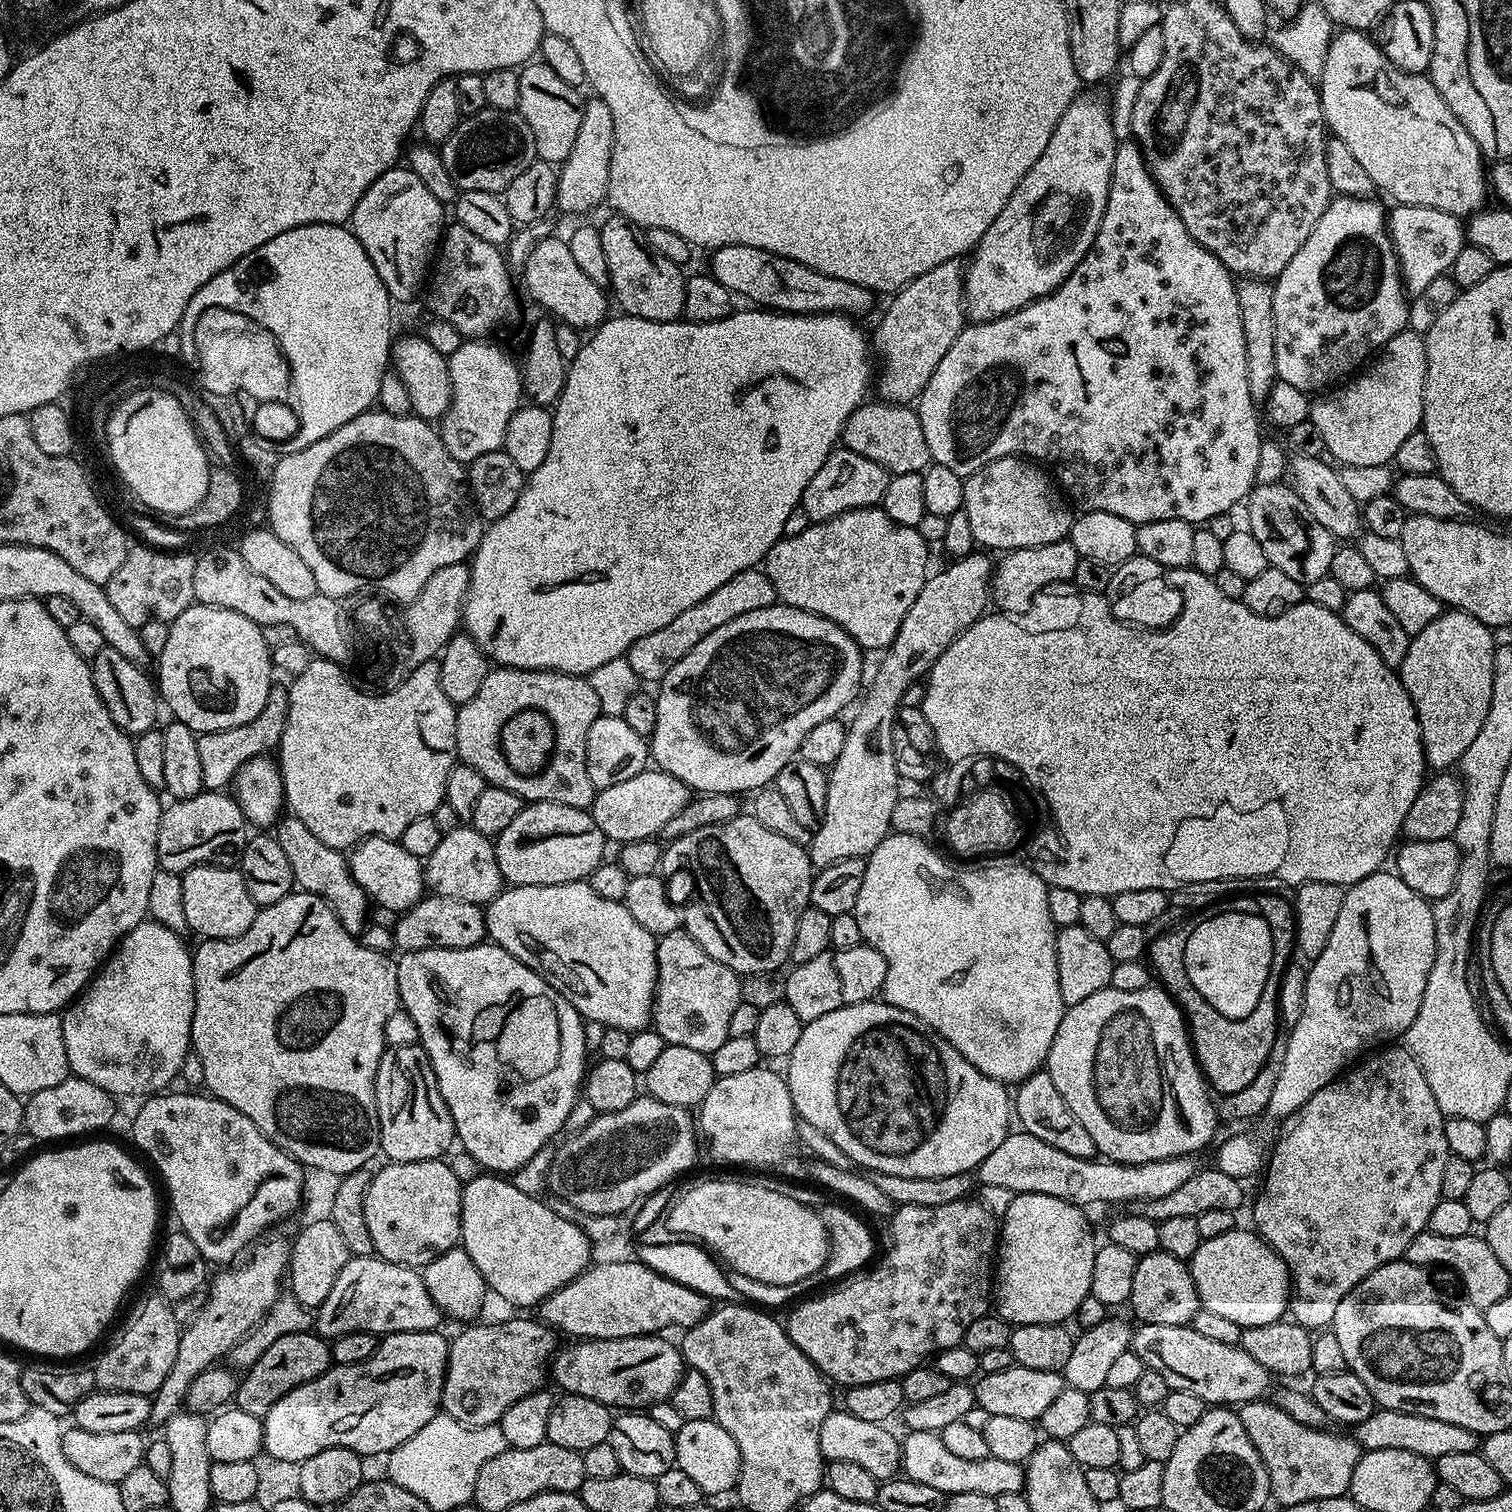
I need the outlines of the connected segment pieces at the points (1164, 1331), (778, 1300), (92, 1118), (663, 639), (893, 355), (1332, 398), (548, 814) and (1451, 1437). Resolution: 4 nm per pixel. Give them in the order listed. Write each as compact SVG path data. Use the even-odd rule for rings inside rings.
M1137 1323L1131 1329L1130 1350L1142 1358L1145 1369L1154 1374L1159 1374L1165 1381L1169 1390L1186 1390L1190 1394L1195 1394L1204 1400L1208 1406L1239 1406L1248 1404L1252 1400L1265 1399L1269 1394L1268 1387L1274 1381L1273 1373L1268 1371L1262 1362L1254 1362L1246 1350L1242 1350L1239 1344L1223 1344L1214 1342L1211 1338L1206 1338L1198 1334L1191 1326L1158 1326L1157 1324Z
M828 1204L825 1208L821 1207L819 1209L820 1217L826 1226L830 1241L828 1260L822 1266L822 1270L816 1271L814 1274L789 1285L772 1285L770 1283L758 1282L757 1280L747 1280L744 1284L747 1296L745 1299L766 1308L782 1306L792 1299L792 1301L795 1301L813 1293L816 1289L823 1287L824 1285L822 1284L826 1282L836 1279L836 1281L839 1281L841 1278L848 1278L853 1274L859 1273L873 1259L872 1251L875 1250L876 1244L872 1241L871 1230L855 1216L857 1213L851 1207L848 1208L839 1208L836 1204ZM868 1259L870 1260L867 1262ZM839 1276L844 1277L839 1278Z
M69 1078L58 1082L58 1086L50 1086L50 1090L38 1090L23 1101L24 1122L23 1131L32 1135L33 1141L56 1140L52 1142L64 1142L67 1136L72 1138L84 1138L89 1134L96 1134L99 1128L104 1128L112 1120L116 1112L117 1101L102 1086L94 1086L94 1082L86 1082L79 1078Z
M759 567L748 568L742 574L734 574L726 586L718 586L714 594L706 594L702 602L694 602L690 610L682 610L674 622L662 626L662 630L654 630L654 634L646 634L646 638L638 638L634 646L626 653L626 659L630 662L634 674L642 682L659 682L706 638L706 634L718 630L718 626L726 626L726 622L734 622L734 618L739 618L741 614L750 614L750 610L762 610L766 606L777 603L778 597L770 578Z
M959 259L942 262L942 266L934 266L934 270L926 270L926 274L918 274L905 288L891 297L888 309L876 328L874 336L874 352L880 355L878 360L878 384L880 380L879 399L884 402L912 402L920 395L920 391L930 382L930 374L938 370L938 362L946 358L946 350L954 346L958 334L966 326L966 309L964 307L964 270L965 265Z
M1412 331L1394 334L1363 371L1311 401L1310 418L1314 426L1318 426L1327 455L1333 461L1341 460L1339 463L1344 466L1391 465L1398 454L1398 446L1402 446L1410 434L1421 431L1426 346L1423 335Z
M538 800L525 806L518 814L518 818L514 818L514 822L510 822L510 826L506 826L506 830L502 830L502 834L495 837L494 843L498 870L504 875L505 881L512 886L561 884L562 882L583 880L591 876L592 871L605 859L606 838L602 834L602 830L598 830L591 811L545 800Z
M1377 1407L1366 1422L1355 1425L1354 1439L1360 1443L1364 1452L1374 1450L1410 1450L1410 1454L1424 1456L1435 1461L1442 1454L1466 1454L1479 1449L1482 1440L1479 1435L1466 1426L1454 1426L1454 1422L1438 1422L1438 1418L1422 1418L1418 1414L1395 1412L1389 1408Z

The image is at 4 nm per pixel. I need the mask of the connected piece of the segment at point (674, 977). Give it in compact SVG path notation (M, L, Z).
M681 930L659 937L656 942L656 1003L652 1005L651 1019L654 1030L662 1034L665 1045L690 1046L690 1050L711 1054L730 1036L730 1018L742 1002L740 984L738 973L718 962L718 958L710 958L710 954L706 954L688 932Z

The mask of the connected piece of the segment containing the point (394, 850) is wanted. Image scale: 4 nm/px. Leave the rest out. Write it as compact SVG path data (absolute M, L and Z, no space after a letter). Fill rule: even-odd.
M369 836L351 849L348 866L352 877L362 886L373 905L385 908L388 912L403 914L413 908L425 895L424 866L422 861L414 858L396 840L387 840L384 836Z

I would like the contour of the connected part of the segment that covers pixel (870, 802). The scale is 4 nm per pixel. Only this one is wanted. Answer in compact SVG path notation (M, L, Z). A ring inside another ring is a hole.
M973 550L969 556L962 556L951 561L952 565L949 568L944 568L941 572L933 571L929 575L928 580L922 586L922 590L918 594L918 598L914 598L914 606L910 606L910 610L906 614L906 618L902 618L902 627L899 628L898 634L894 638L894 642L891 646L883 653L884 661L880 664L880 669L876 672L876 677L872 680L872 685L867 685L866 691L863 693L862 699L859 701L860 709L856 712L856 717L853 718L852 724L847 725L848 733L846 734L846 742L842 746L842 754L838 754L838 758L830 765L830 771L828 772L828 789L826 790L826 814L822 818L820 827L815 829L812 834L812 842L810 845L810 855L812 858L813 865L817 869L825 868L830 866L834 862L842 862L846 858L858 858L863 856L867 858L877 846L882 843L886 837L892 832L892 815L894 814L894 806L899 802L902 795L902 778L898 774L898 766L894 762L894 726L898 719L898 713L904 702L904 695L906 690L910 690L910 686L914 686L917 682L923 681L928 675L928 671L934 666L934 662L938 662L938 658L947 650L952 643L960 636L962 632L969 628L974 621L980 619L981 616L985 615L986 609L984 608L987 604L990 604L990 585L992 582L992 574L994 571L994 560L991 560L983 551Z

